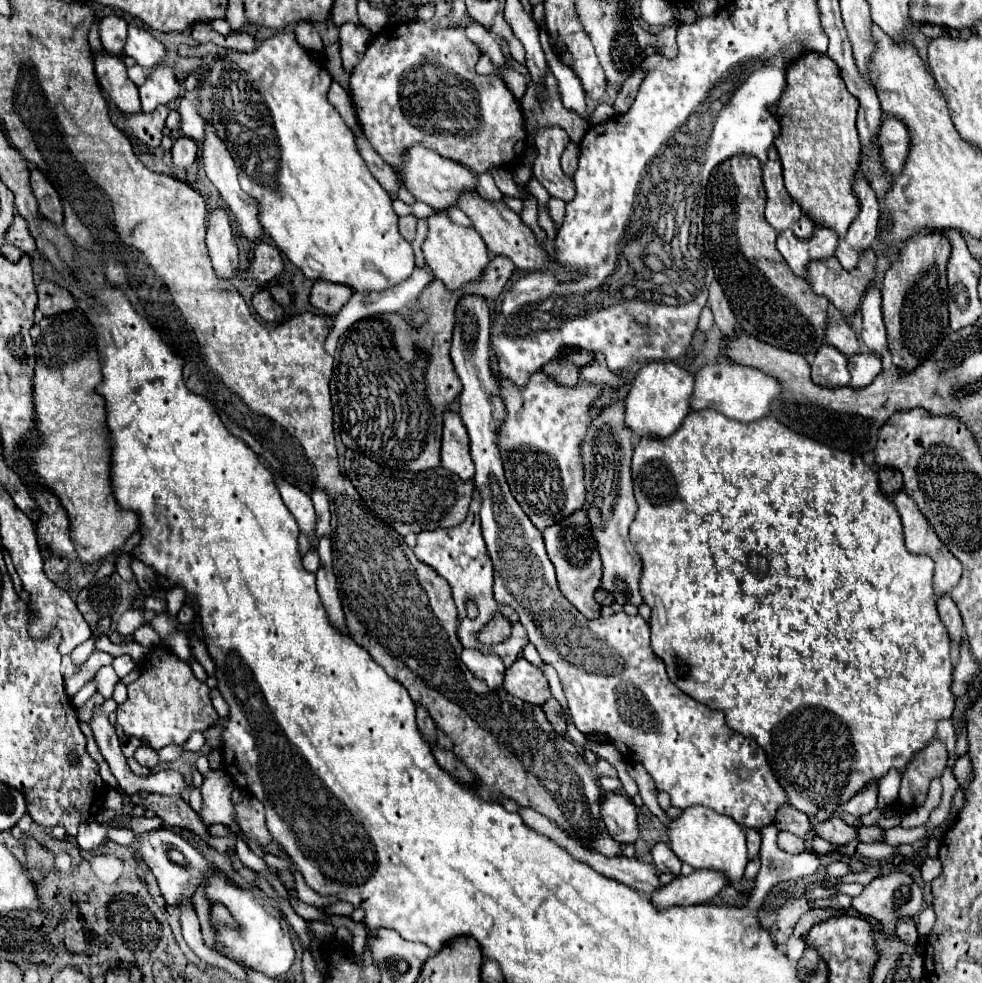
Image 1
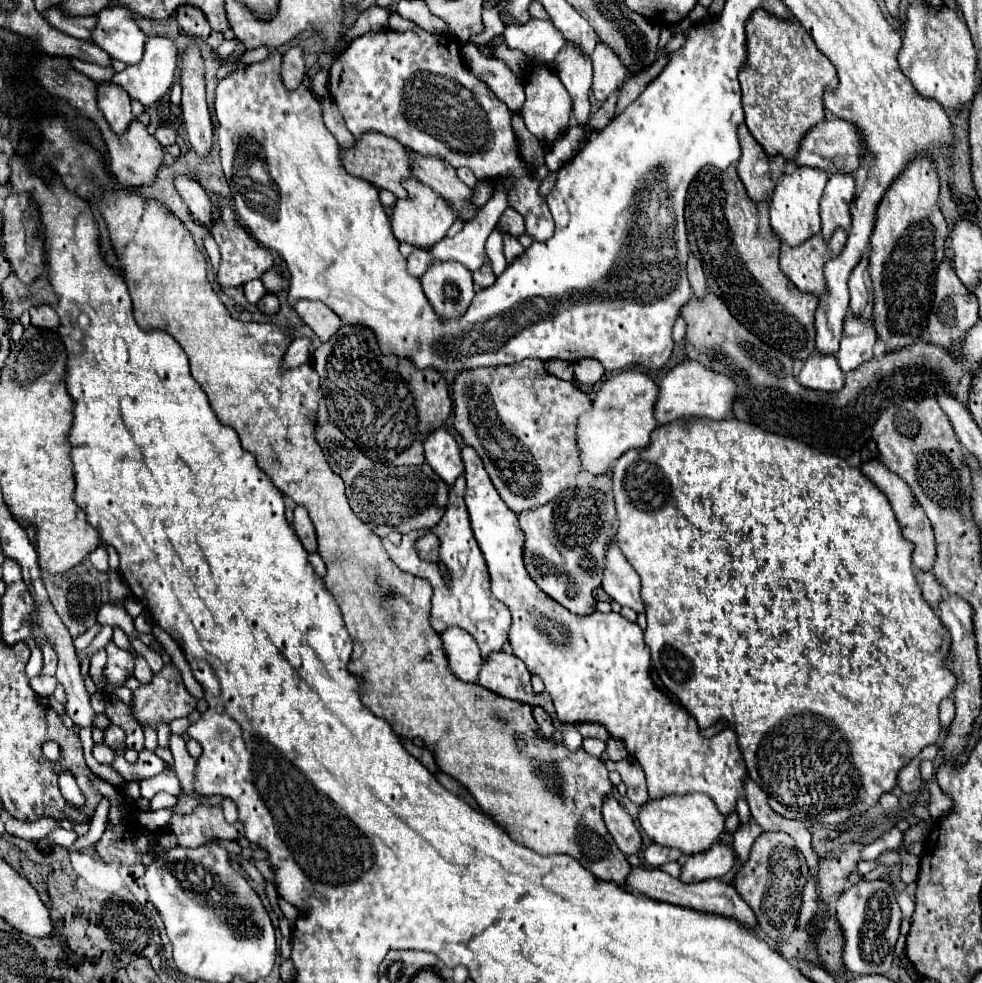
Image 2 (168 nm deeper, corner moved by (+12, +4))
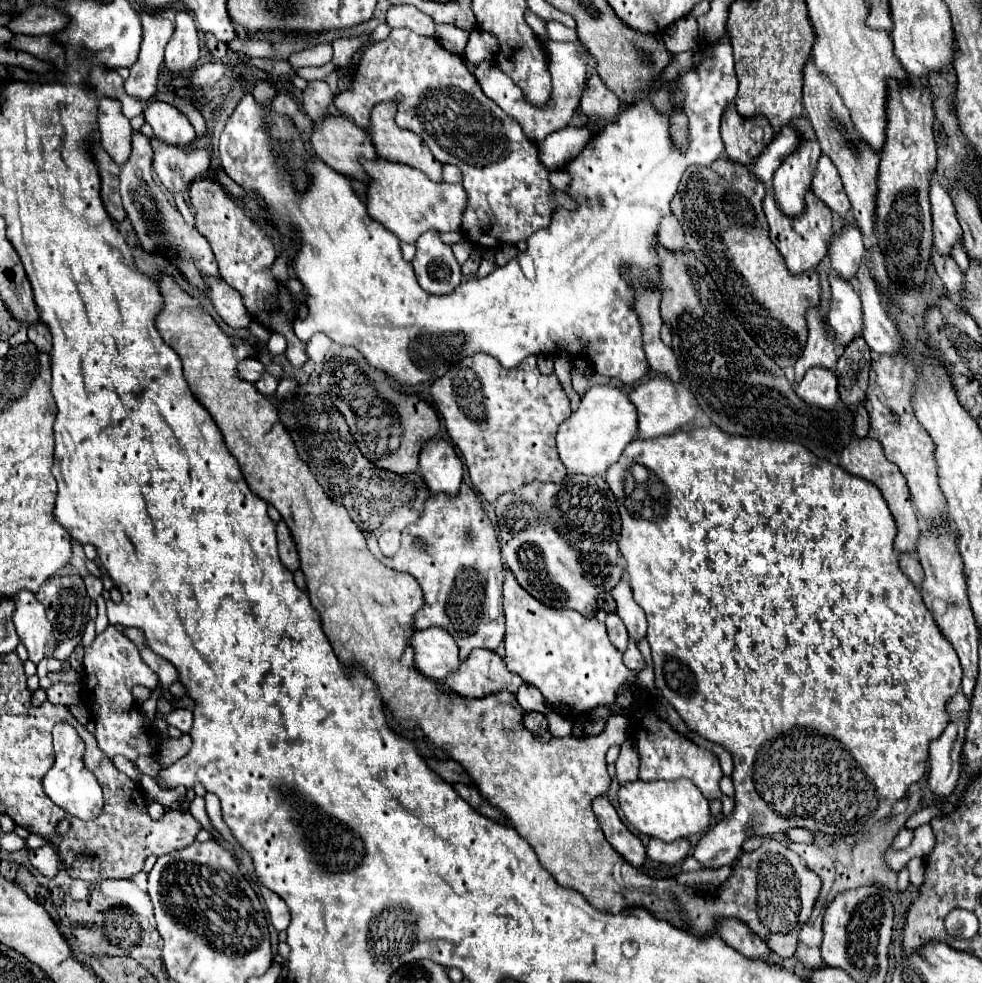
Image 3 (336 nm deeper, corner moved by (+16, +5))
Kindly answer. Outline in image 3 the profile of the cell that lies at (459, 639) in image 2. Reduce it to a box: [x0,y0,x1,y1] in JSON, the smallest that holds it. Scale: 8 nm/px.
[412,627,460,679]

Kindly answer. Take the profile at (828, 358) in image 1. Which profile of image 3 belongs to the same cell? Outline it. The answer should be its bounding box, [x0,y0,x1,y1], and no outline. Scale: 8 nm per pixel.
[796,367,840,411]

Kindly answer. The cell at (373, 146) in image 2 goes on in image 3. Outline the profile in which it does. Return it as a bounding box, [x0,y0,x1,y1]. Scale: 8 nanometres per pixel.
[308,115,376,183]

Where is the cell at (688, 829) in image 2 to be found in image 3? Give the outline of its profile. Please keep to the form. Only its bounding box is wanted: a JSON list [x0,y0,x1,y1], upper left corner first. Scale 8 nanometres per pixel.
[618,779,710,841]

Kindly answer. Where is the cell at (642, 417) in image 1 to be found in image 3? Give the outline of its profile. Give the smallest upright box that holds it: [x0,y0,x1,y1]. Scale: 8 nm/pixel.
[556,385,636,475]

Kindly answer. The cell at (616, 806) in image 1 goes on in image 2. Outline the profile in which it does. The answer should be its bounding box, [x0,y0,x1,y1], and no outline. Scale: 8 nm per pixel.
[602,796,642,854]

